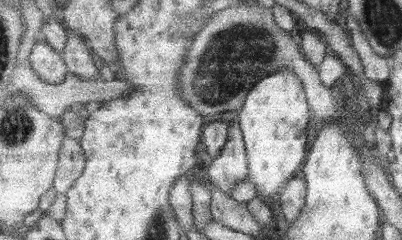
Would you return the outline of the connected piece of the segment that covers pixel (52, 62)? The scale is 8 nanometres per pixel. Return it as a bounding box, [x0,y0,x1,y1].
[31,40,71,83]

